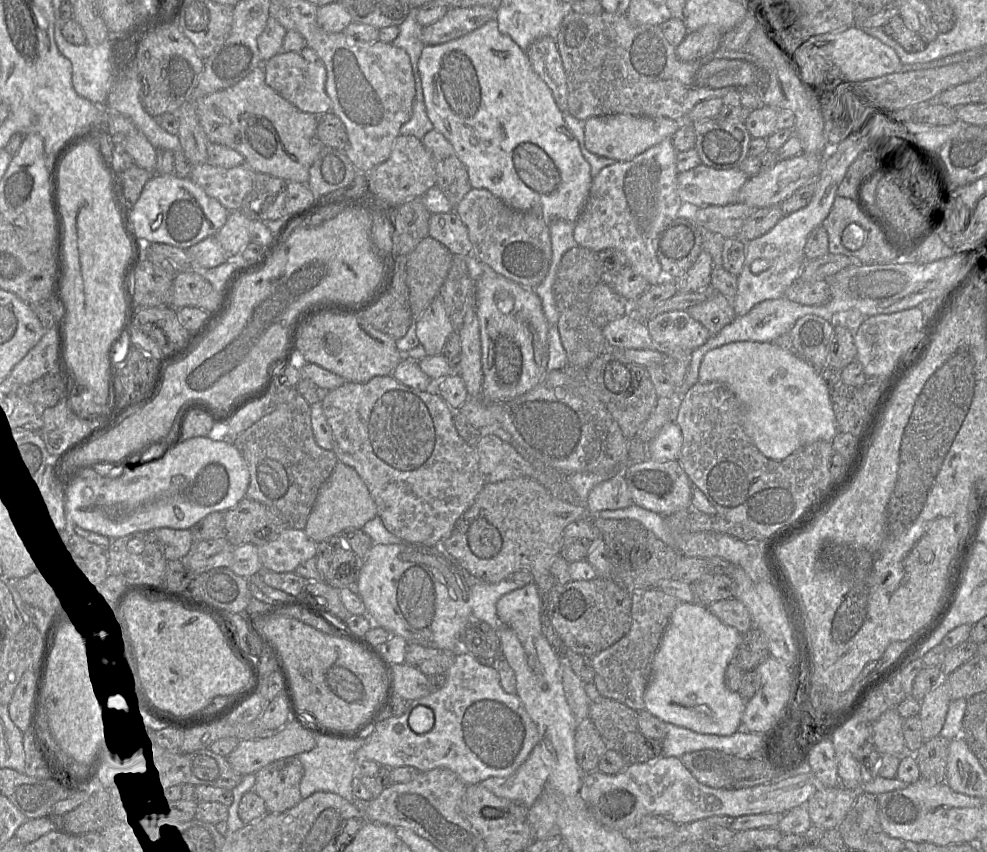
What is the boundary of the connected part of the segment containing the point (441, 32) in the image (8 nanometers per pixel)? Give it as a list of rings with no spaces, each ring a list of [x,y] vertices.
[[[488,6],[450,8],[436,22],[423,27],[421,41],[436,45],[461,37],[494,19],[497,10]]]

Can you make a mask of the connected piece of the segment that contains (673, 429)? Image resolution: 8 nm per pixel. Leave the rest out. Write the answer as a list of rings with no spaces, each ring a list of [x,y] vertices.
[[[673,419],[648,443],[649,458],[657,462],[679,461],[682,444],[681,429]]]

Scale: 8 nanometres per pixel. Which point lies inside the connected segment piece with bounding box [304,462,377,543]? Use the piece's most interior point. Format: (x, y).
(343, 500)

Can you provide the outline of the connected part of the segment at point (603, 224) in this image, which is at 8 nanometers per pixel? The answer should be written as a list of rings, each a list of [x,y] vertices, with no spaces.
[[[666,137],[630,161],[615,162],[604,167],[592,179],[587,204],[576,221],[573,234],[578,245],[594,252],[610,248],[621,251],[630,261],[633,270],[651,286],[666,278],[657,258],[657,238],[663,229],[678,217],[678,211],[683,204],[676,189],[676,154],[672,137]]]

